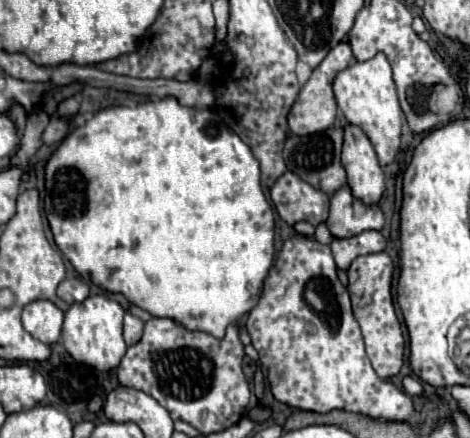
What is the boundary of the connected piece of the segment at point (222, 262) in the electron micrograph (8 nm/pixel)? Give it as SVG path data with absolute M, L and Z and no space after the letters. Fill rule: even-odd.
M163 98L159 102L143 102L135 108L127 108L127 106L111 106L111 108L105 108L101 112L97 112L83 128L75 128L63 142L61 146L53 152L51 160L47 162L45 166L45 190L47 190L47 202L45 202L45 214L47 214L47 220L49 220L49 226L51 226L51 232L53 232L53 238L55 238L55 244L57 248L63 252L63 256L71 262L71 266L81 274L81 276L89 276L89 280L97 286L101 286L103 290L107 292L113 292L113 294L123 294L131 304L147 310L151 316L155 318L171 318L171 320L177 320L179 324L183 324L187 330L201 330L201 332L209 332L213 334L215 338L223 338L225 336L225 330L227 326L231 324L237 324L253 306L255 302L259 302L259 294L263 290L263 280L267 278L271 266L273 266L273 258L275 258L275 220L273 220L273 210L261 190L261 184L259 184L259 162L255 160L255 156L251 154L251 148L235 134L231 132L227 126L223 126L219 122L219 118L211 112L211 110L197 110L197 108L185 108L181 106L175 98Z

